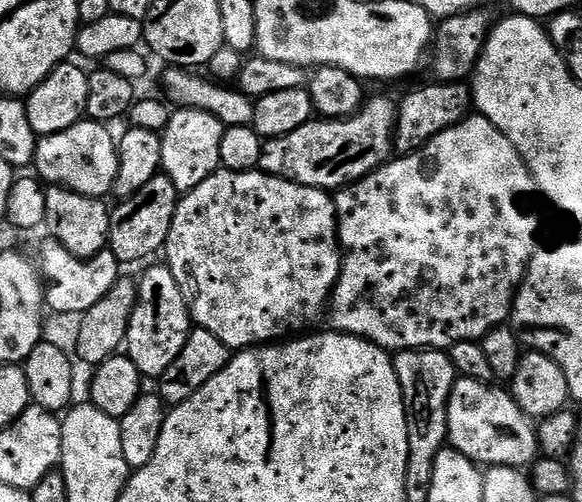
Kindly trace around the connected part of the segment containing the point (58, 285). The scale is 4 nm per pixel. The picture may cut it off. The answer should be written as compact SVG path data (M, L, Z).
M48 239L40 249L40 257L38 256L38 268L40 276L44 282L44 299L47 308L53 313L79 313L83 315L86 311L90 311L90 307L94 307L94 303L98 303L98 299L102 299L114 287L114 283L121 280L122 266L118 258L110 251L105 251L94 255L88 261L83 261L81 257L70 255L70 251L66 251L66 247L62 247L62 243Z

